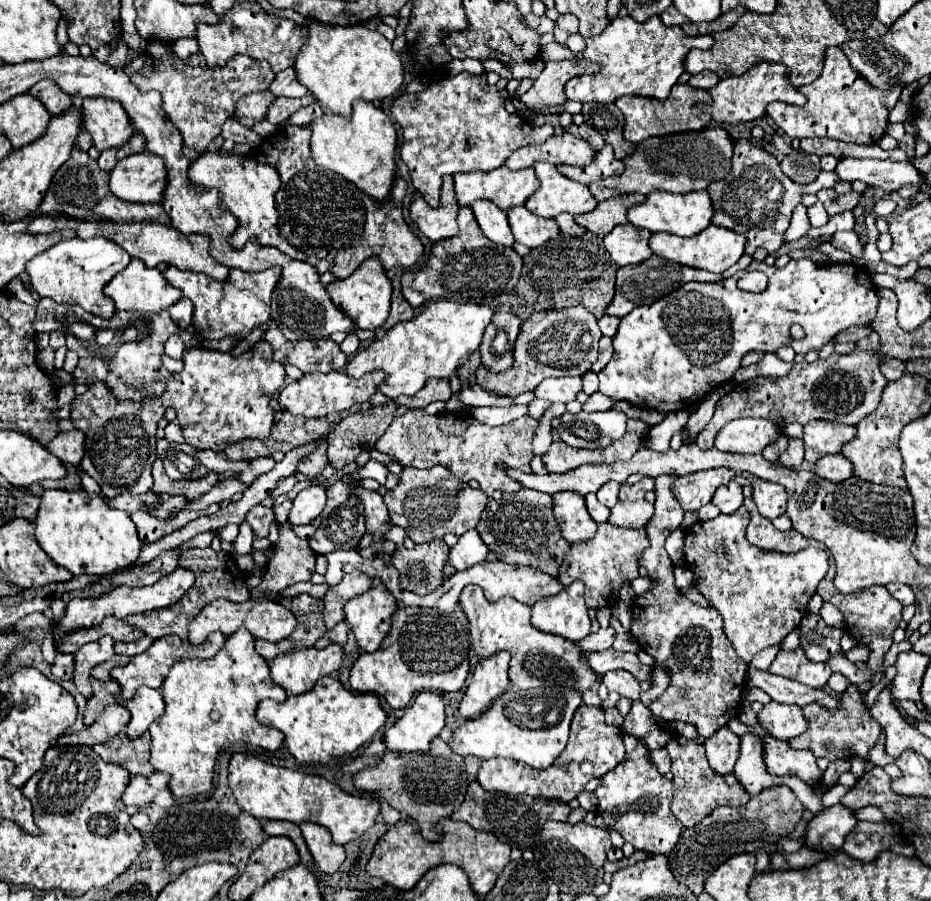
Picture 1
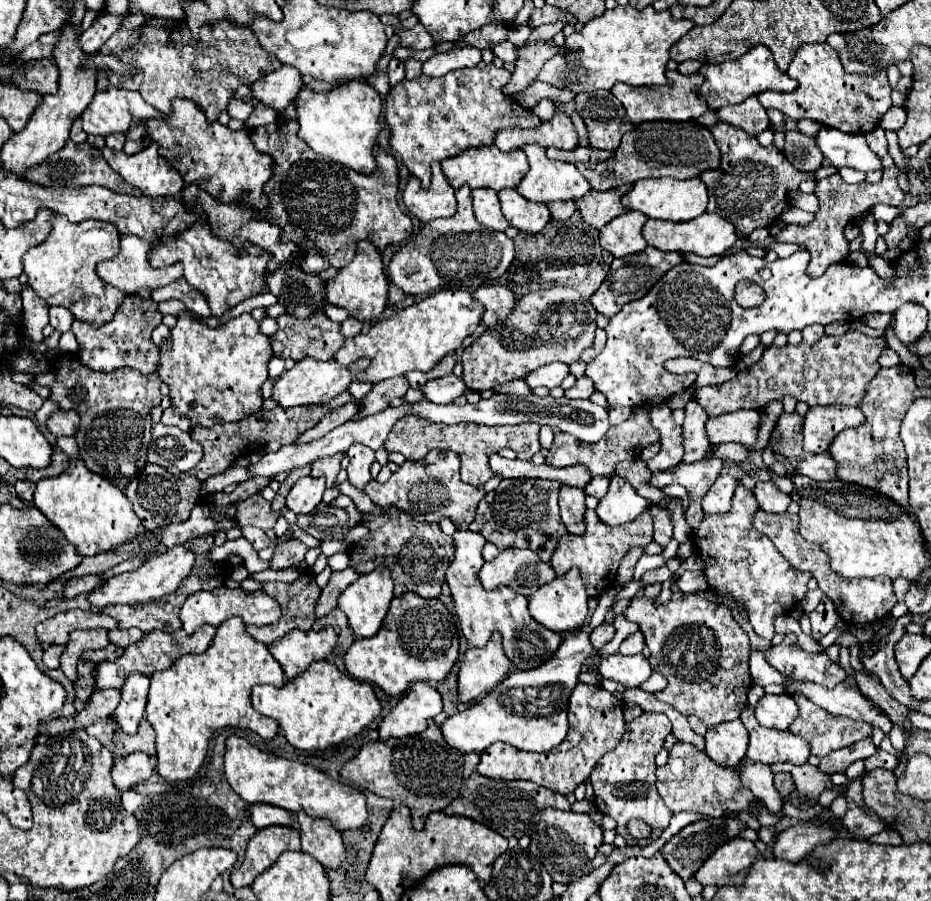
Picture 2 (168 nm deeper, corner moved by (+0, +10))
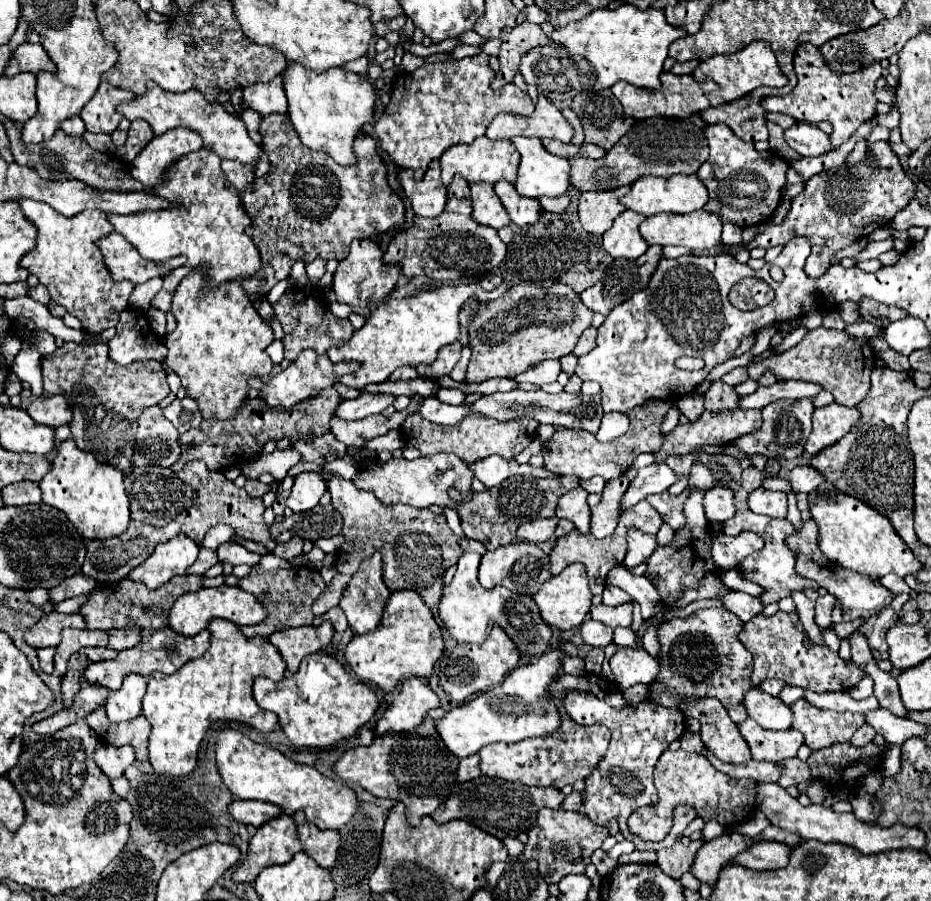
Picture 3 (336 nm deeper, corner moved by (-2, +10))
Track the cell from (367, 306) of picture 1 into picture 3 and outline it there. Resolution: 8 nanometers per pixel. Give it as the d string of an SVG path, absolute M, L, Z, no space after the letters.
M354 240L348 258L342 260L336 268L332 288L336 292L338 302L348 304L352 308L352 312L356 312L356 314L368 316L370 304L384 300L392 292L392 288L396 286L398 276L400 276L400 266L398 264L384 264L382 250L372 240Z

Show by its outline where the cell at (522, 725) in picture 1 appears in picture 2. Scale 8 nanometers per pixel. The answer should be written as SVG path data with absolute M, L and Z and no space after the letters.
M586 624L576 632L566 632L554 658L544 662L540 668L516 672L512 688L498 684L478 704L446 718L440 726L444 740L460 752L478 754L494 742L504 742L526 752L548 752L562 744L568 734L570 692L574 690L574 684L578 684L582 664L596 652L588 640L592 628L592 624Z

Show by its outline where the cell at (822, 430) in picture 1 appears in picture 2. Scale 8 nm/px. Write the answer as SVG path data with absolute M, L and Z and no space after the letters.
M814 406L804 416L804 452L820 454L846 428L864 424L860 408L852 406Z

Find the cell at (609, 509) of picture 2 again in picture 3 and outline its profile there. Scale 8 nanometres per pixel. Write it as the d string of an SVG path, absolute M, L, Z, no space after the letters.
M620 476L606 484L604 496L598 506L592 508L592 536L606 538L616 530L620 516L620 500L628 488L628 478Z

